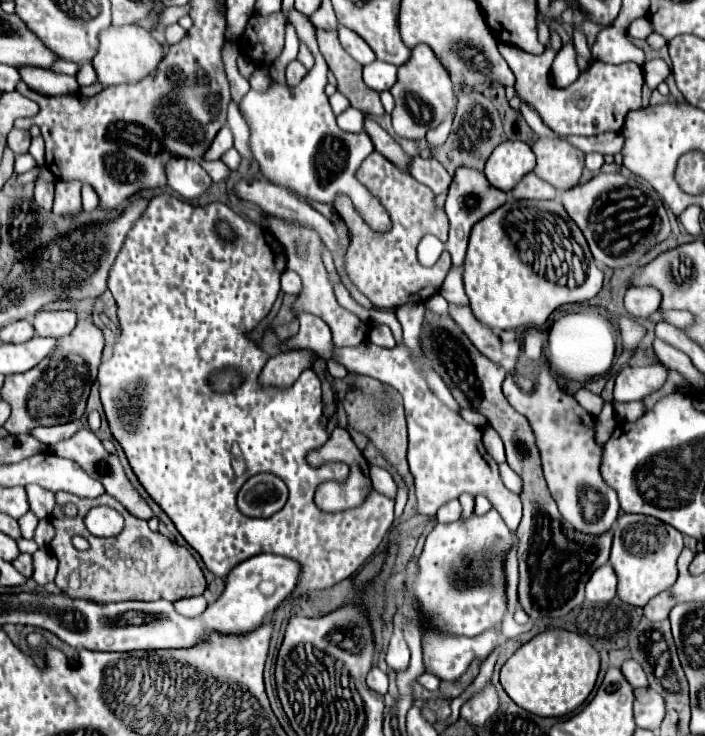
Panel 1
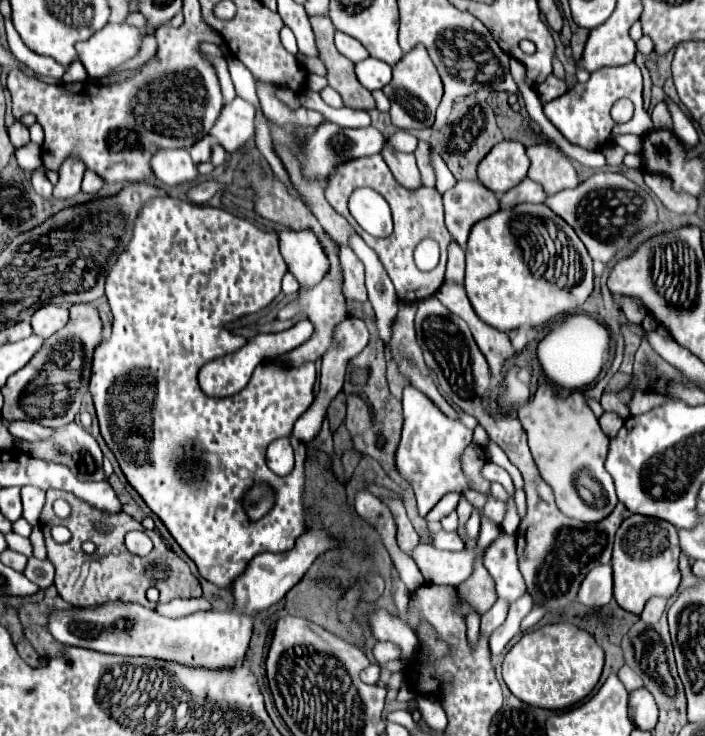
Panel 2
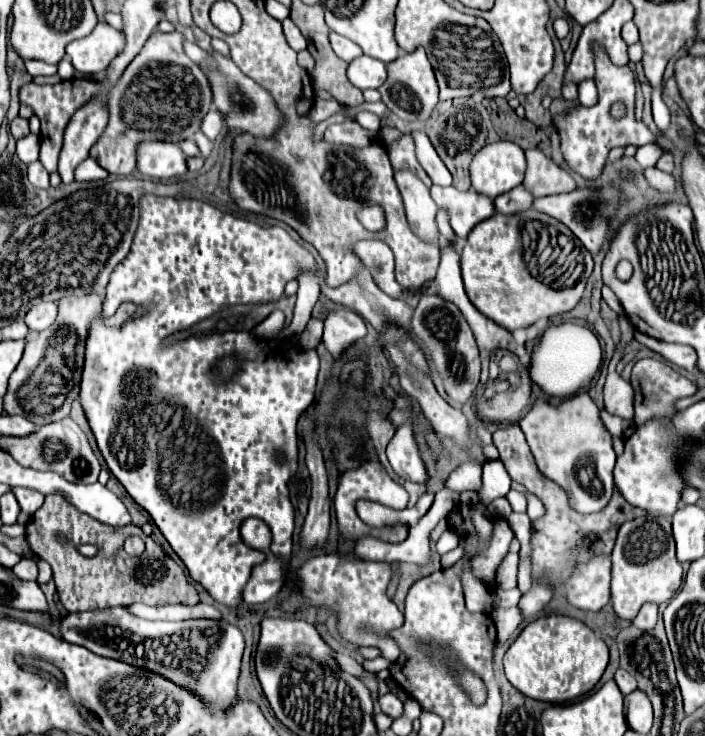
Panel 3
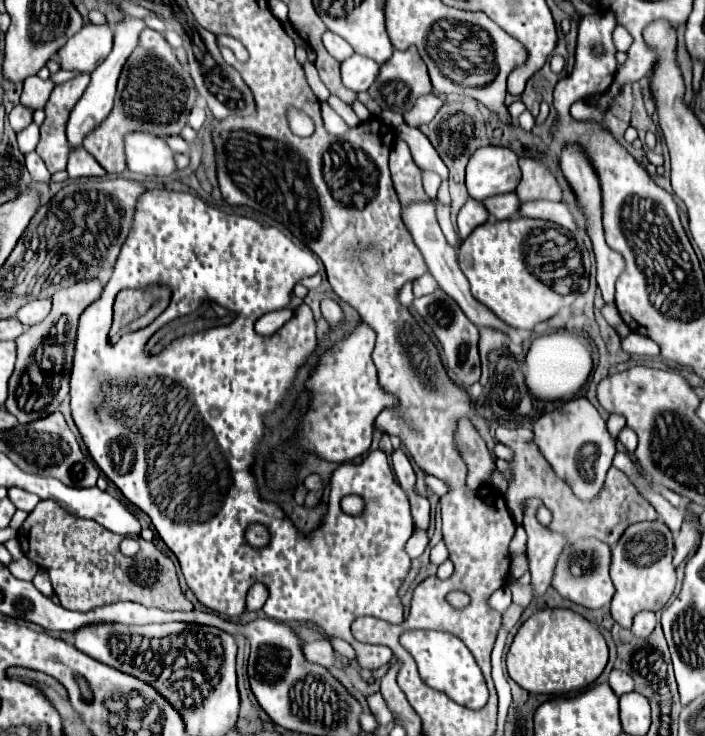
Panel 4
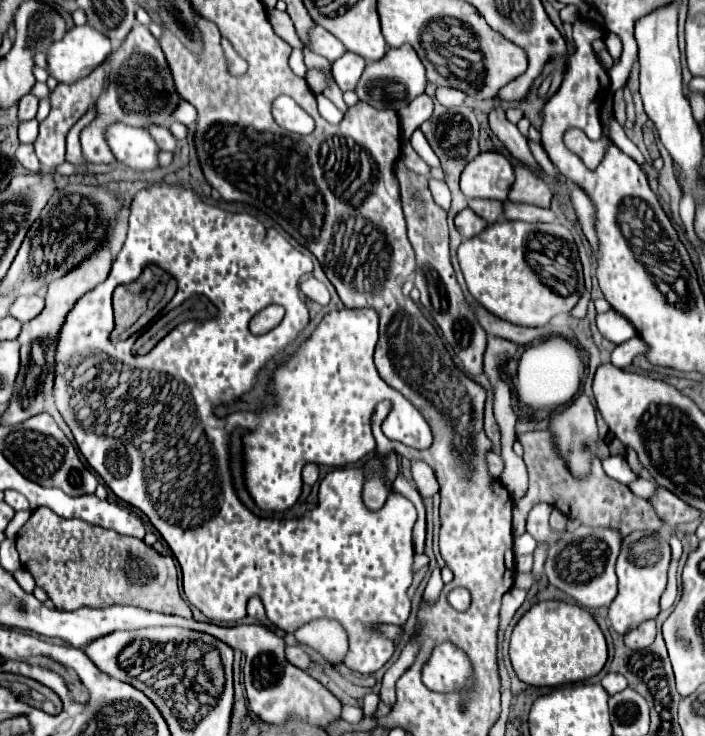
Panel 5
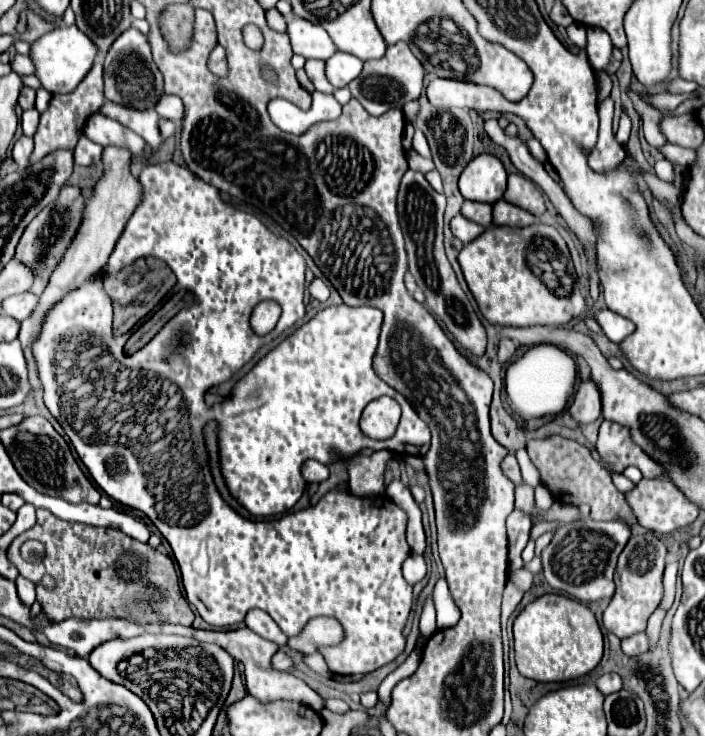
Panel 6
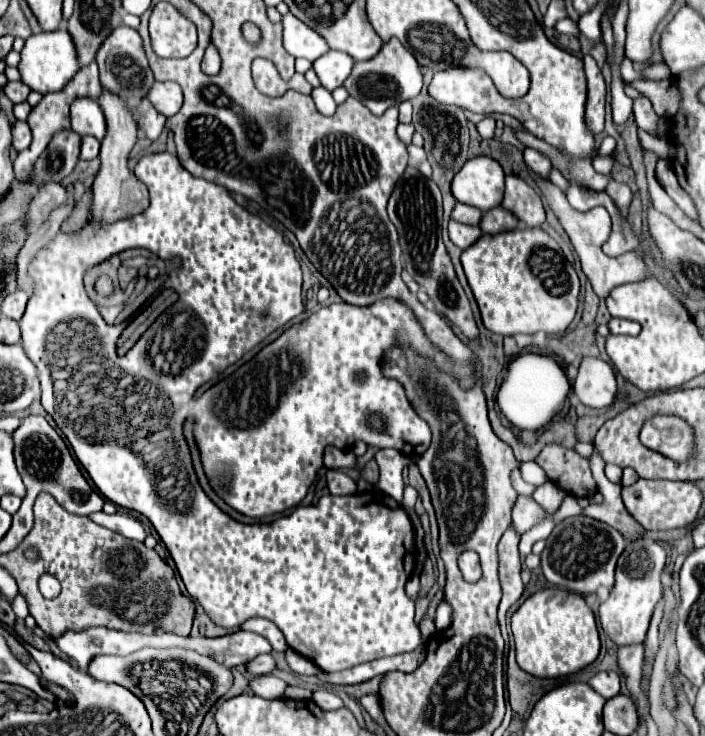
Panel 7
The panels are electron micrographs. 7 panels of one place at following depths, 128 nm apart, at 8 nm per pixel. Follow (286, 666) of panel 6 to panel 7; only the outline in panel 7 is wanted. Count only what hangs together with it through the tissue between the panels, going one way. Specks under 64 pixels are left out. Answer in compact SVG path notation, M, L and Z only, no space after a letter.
M260 654L260 656L256 656L254 660L250 660L250 662L246 664L246 670L248 670L252 676L270 674L274 668L276 668L276 662L274 662L272 654Z

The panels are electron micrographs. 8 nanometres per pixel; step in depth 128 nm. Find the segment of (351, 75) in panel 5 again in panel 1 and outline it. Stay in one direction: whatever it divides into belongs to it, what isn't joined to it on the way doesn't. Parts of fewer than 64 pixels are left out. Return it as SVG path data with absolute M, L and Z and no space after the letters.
M374 60L372 64L364 66L362 76L364 76L364 82L366 82L368 88L372 88L376 92L390 90L392 84L396 82L396 66L380 62L380 60Z

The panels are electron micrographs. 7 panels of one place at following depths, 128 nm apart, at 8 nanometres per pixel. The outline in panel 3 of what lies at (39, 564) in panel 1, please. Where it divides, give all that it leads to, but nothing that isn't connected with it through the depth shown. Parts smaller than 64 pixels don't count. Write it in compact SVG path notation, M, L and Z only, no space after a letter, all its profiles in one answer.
M22 558L12 572L20 578L20 580L36 580L38 576L38 568L36 568L36 560L34 558Z

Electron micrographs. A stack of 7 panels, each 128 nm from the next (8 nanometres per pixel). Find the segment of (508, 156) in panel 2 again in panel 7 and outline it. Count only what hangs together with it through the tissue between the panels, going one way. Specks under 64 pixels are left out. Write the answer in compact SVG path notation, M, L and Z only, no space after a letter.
M488 156L468 160L450 184L452 196L482 212L500 206L504 194L504 172L500 164Z

